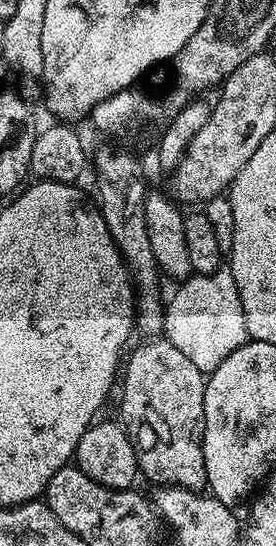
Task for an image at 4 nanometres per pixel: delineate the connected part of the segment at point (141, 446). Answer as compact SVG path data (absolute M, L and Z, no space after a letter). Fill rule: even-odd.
M149 337L141 342L145 343L134 346L123 363L125 388L121 391L119 422L133 442L144 478L146 475L153 485L201 491L206 486L201 448L206 372L195 369L195 364L166 337Z

